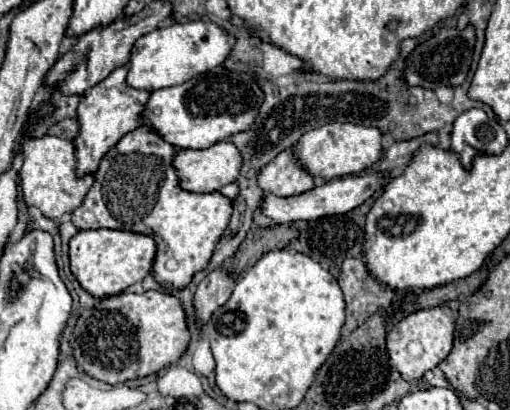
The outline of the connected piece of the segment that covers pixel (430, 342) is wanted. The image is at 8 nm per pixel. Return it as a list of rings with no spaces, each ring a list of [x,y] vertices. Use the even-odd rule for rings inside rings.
[[[436,305],[430,309],[420,309],[408,313],[402,321],[398,321],[386,335],[386,347],[390,363],[400,371],[404,381],[420,379],[426,371],[434,369],[452,349],[454,339],[454,315],[448,305]]]

